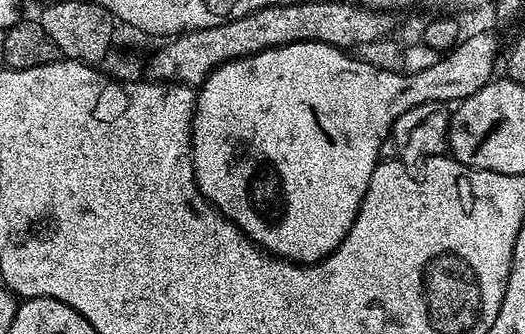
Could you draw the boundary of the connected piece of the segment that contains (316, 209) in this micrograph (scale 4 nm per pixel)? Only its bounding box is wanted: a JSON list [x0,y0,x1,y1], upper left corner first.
[191,32,501,264]

